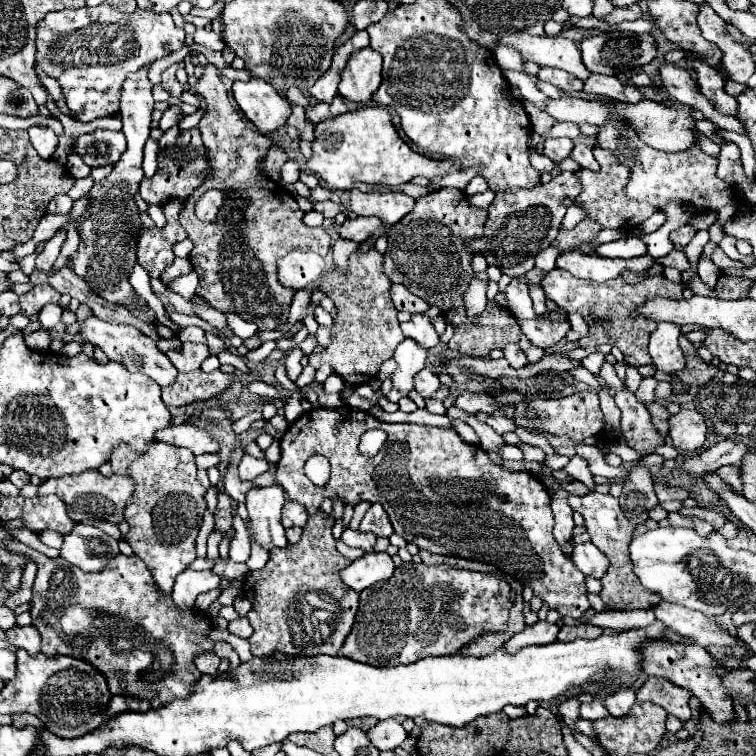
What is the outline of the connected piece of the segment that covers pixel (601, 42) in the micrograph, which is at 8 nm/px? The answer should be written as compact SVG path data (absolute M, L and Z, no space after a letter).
M614 31L614 33L598 33L594 37L586 37L580 43L582 51L582 63L588 67L592 73L602 73L602 75L622 75L630 73L636 67L642 67L650 63L656 57L658 43L654 41L652 35L638 35L630 31Z

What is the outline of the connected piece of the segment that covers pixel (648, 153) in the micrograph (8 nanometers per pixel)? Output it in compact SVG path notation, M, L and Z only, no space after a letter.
M610 121L598 131L596 139L600 147L610 149L620 159L620 163L632 169L626 195L636 201L646 201L662 209L670 199L680 199L684 203L696 205L700 211L720 211L728 203L734 203L736 207L740 205L740 201L734 199L732 187L726 181L716 179L718 159L702 153L700 147L692 147L684 153L654 151L652 147L642 143L638 133L632 131L632 127L624 121Z

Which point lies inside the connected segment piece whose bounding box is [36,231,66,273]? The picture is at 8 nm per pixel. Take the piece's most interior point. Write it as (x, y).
(46, 257)

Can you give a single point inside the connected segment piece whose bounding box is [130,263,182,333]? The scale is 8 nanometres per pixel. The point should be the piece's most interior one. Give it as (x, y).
(139, 279)

